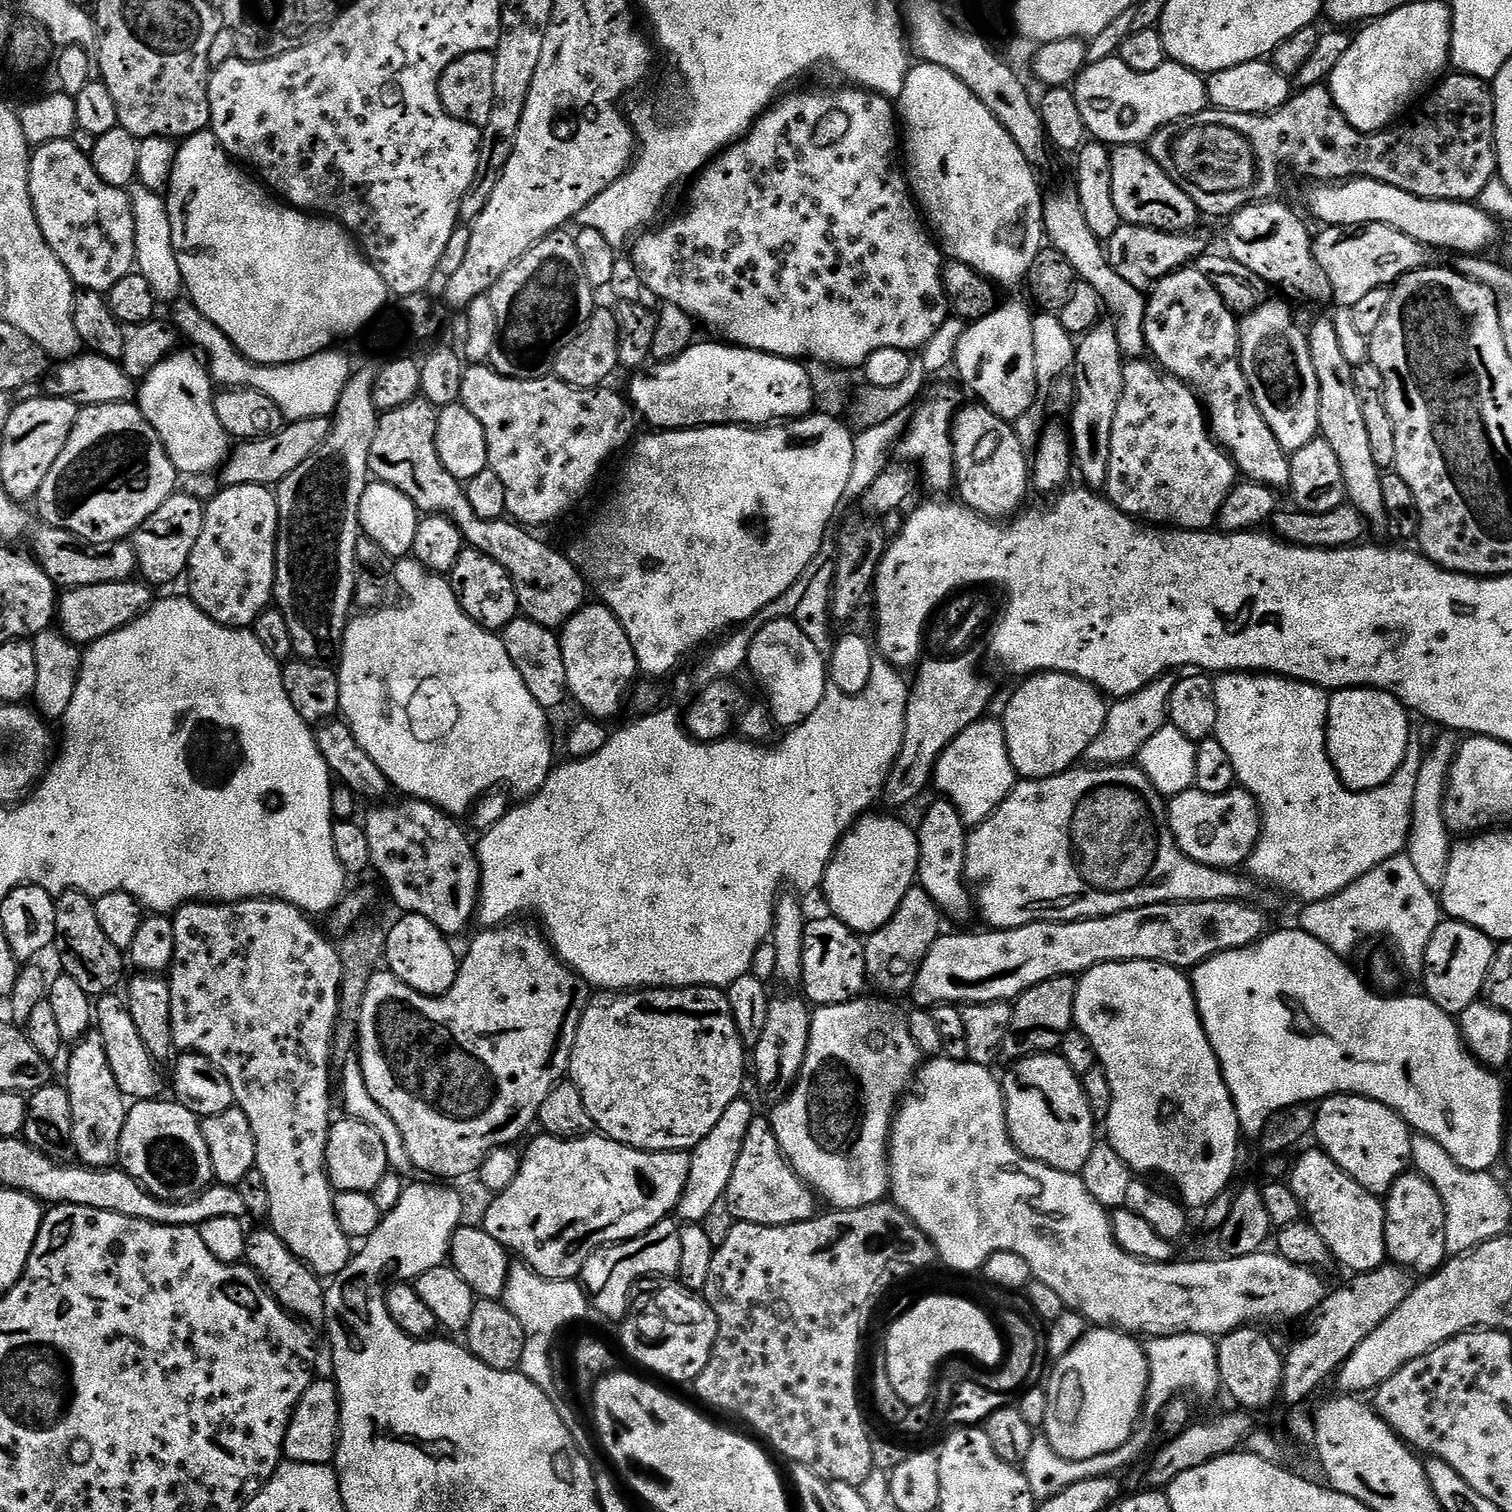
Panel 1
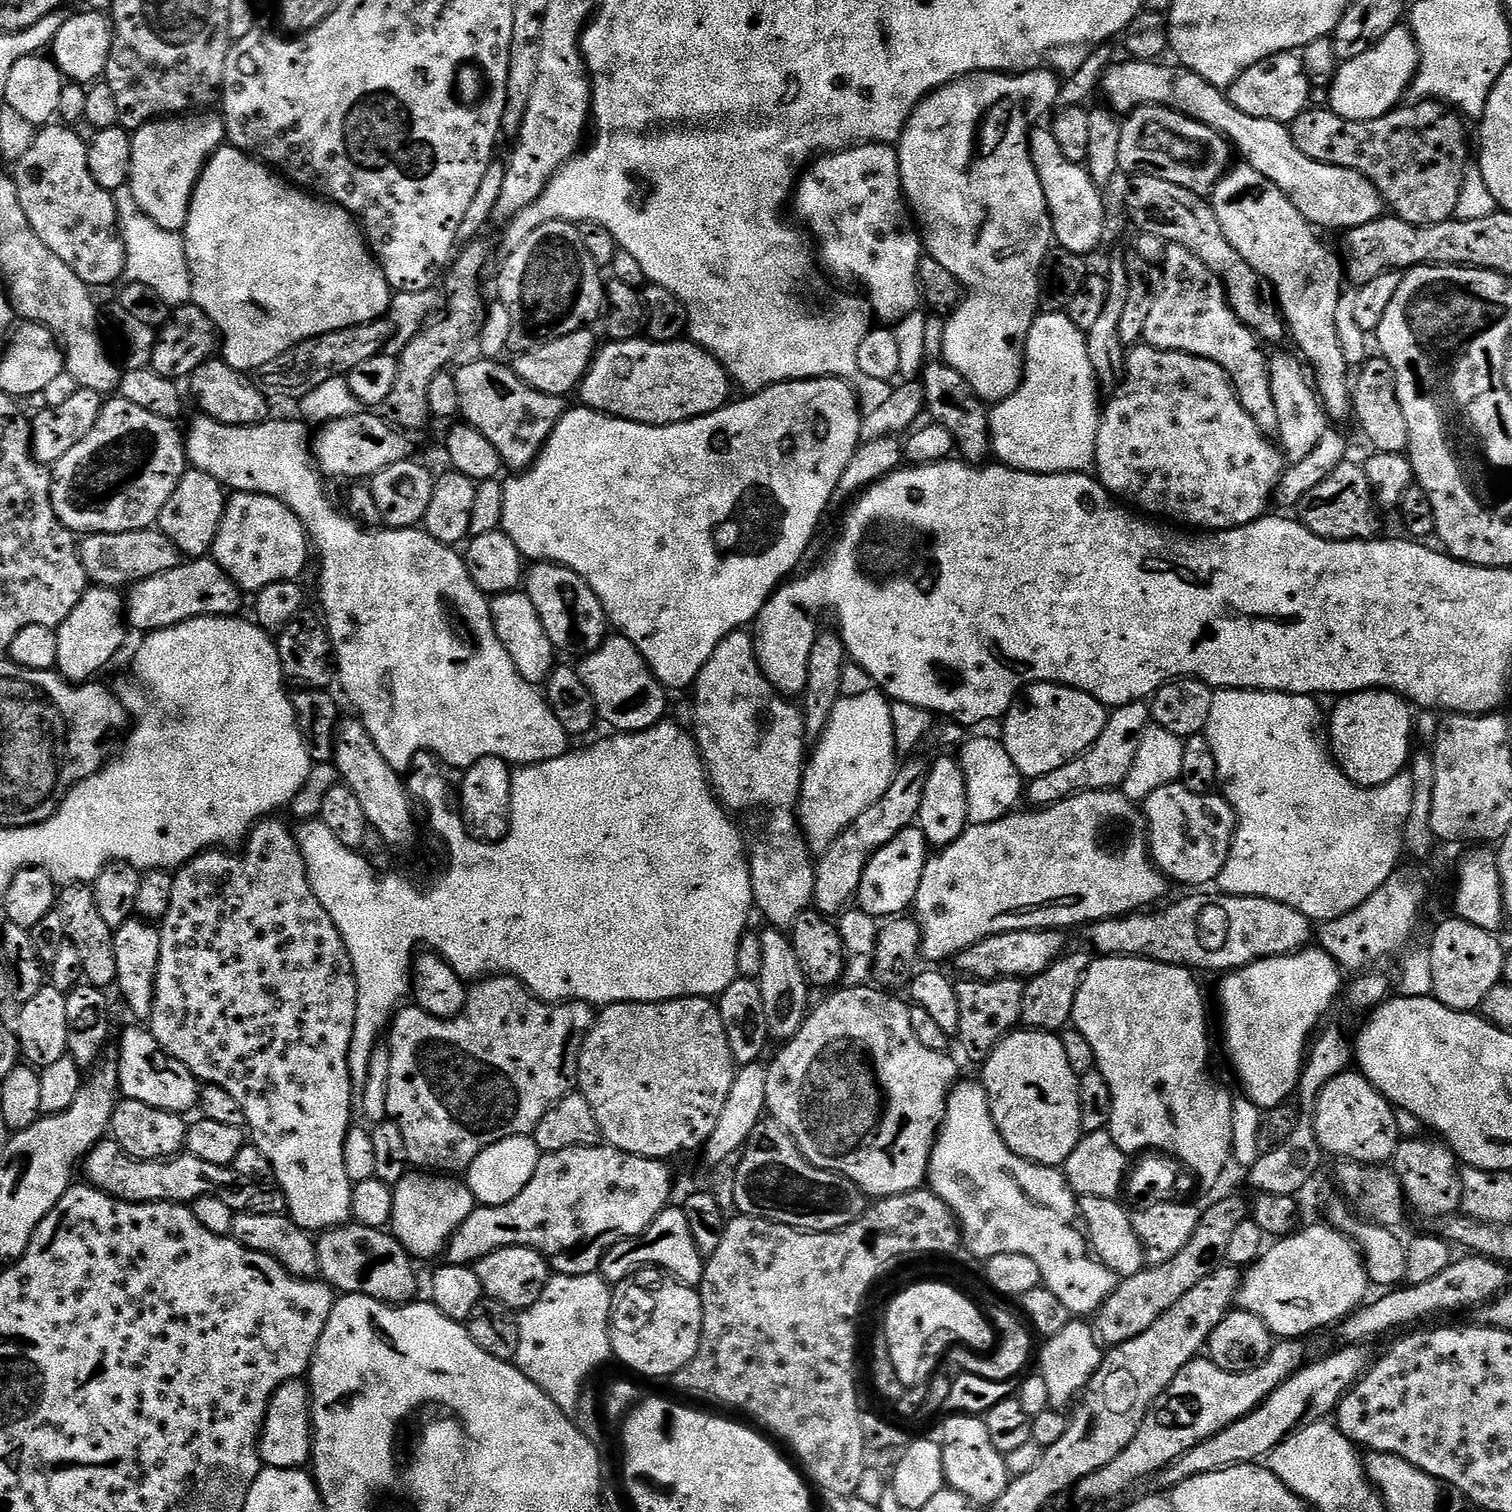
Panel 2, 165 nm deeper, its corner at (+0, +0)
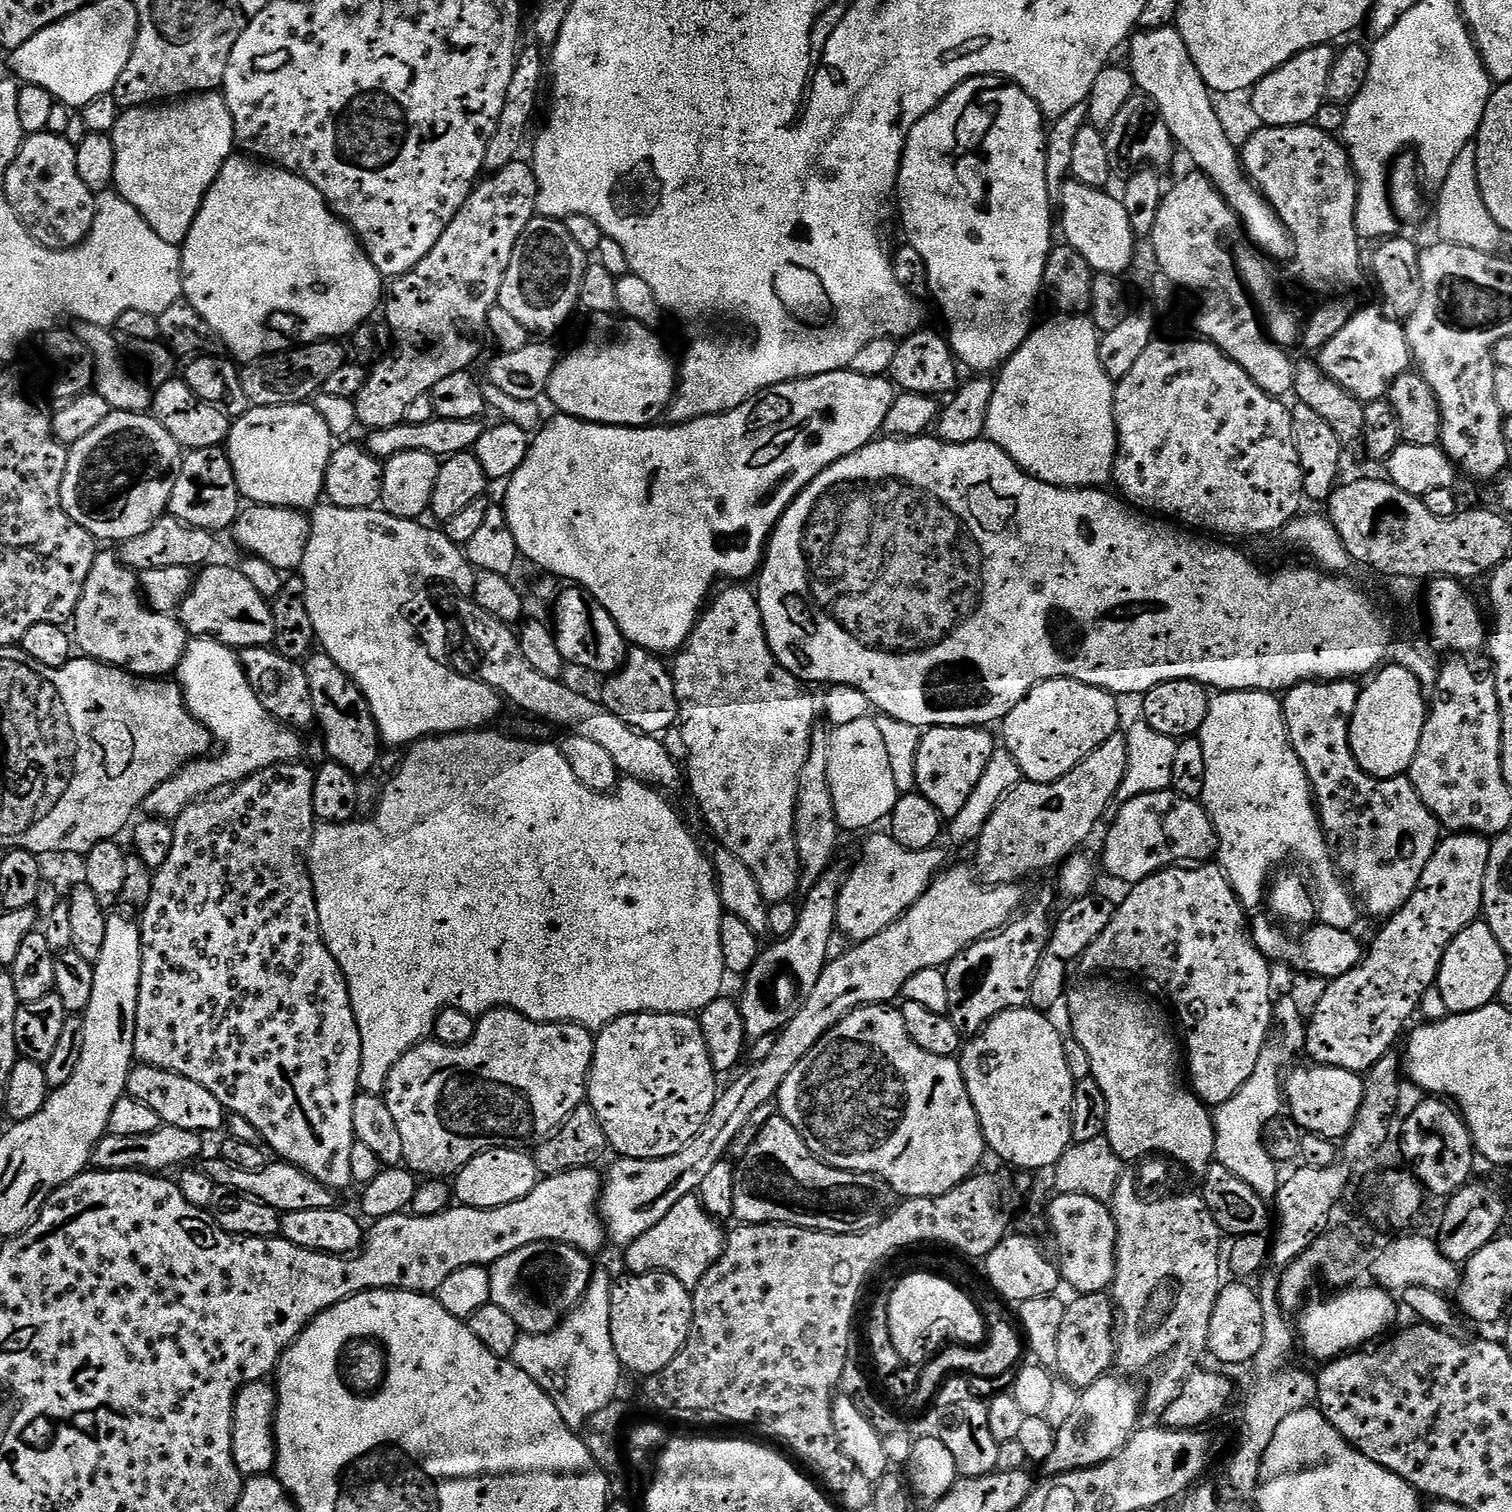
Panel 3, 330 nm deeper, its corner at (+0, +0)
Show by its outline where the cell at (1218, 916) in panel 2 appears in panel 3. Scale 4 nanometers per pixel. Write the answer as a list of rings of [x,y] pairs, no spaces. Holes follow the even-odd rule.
[[[1267,915],[1253,919],[1250,924],[1250,935],[1258,950],[1270,962],[1281,960],[1284,964],[1293,964],[1300,972],[1309,972],[1312,976],[1321,976],[1321,981],[1337,980],[1342,974],[1350,974],[1354,966],[1364,959],[1365,945],[1360,945],[1355,931],[1334,930],[1334,926],[1316,922],[1300,936],[1300,944],[1291,936],[1287,927],[1281,926],[1275,919]]]

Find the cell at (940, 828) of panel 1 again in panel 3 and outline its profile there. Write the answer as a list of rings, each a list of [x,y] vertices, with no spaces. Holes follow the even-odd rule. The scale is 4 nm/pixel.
[[[929,728],[923,733],[921,744],[917,752],[916,766],[916,789],[915,791],[928,799],[940,812],[941,817],[951,818],[958,815],[962,806],[974,794],[974,786],[986,774],[986,766],[990,758],[995,754],[998,747],[998,740],[991,736],[991,731],[979,728]]]

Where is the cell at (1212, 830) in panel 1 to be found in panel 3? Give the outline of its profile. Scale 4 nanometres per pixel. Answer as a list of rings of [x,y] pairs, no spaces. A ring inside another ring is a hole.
[[[1171,790],[1167,792],[1155,792],[1154,794],[1142,794],[1138,798],[1130,798],[1129,800],[1123,801],[1119,805],[1120,813],[1116,816],[1116,821],[1108,828],[1108,837],[1104,840],[1104,868],[1113,876],[1116,880],[1121,880],[1125,886],[1131,886],[1142,882],[1146,878],[1150,878],[1155,872],[1160,872],[1164,868],[1170,868],[1173,866],[1183,865],[1185,862],[1208,862],[1217,855],[1220,840],[1216,837],[1216,827],[1214,822],[1208,816],[1208,812],[1204,809],[1204,805],[1199,800],[1191,800],[1185,796],[1180,796],[1177,792]]]

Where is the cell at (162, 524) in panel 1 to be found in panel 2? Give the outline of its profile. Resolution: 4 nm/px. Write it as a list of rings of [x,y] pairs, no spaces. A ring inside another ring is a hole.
[[[195,470],[185,471],[174,494],[162,506],[158,527],[175,542],[180,552],[188,558],[204,558],[212,551],[212,544],[224,517],[226,489],[210,474]]]

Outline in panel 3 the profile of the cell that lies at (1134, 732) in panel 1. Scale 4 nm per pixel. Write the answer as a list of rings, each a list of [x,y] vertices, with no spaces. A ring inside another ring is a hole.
[[[1124,734],[1111,736],[1098,750],[1094,750],[1070,774],[1052,784],[1035,784],[1024,780],[1014,786],[1002,802],[994,810],[982,830],[980,839],[975,841],[976,864],[974,871],[985,885],[1020,884],[1027,876],[1035,872],[1044,872],[1047,868],[1055,869],[1064,863],[1069,856],[1079,853],[1080,848],[1092,836],[1092,831],[1100,824],[1100,819],[1114,804],[1118,794],[1118,786],[1122,786],[1122,778],[1126,778],[1128,766],[1128,737]]]

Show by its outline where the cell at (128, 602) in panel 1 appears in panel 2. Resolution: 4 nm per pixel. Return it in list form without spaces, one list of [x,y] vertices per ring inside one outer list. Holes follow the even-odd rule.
[[[192,558],[174,566],[166,574],[154,574],[154,578],[146,578],[142,582],[131,585],[126,596],[126,620],[140,631],[140,634],[157,632],[199,616],[235,616],[241,610],[242,593],[236,583],[231,580],[211,558]]]

